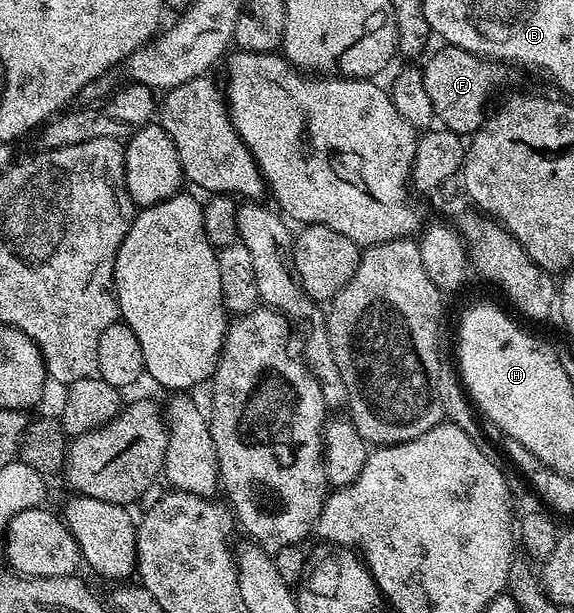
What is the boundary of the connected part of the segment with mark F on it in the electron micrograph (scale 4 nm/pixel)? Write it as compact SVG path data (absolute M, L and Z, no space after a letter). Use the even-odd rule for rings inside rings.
M445 44L440 48L442 50L435 51L433 55L430 53L421 66L427 96L435 108L437 122L444 129L471 136L484 124L490 109L489 101L493 93L508 80L510 67L503 62L494 62L492 58L481 58L458 46Z

